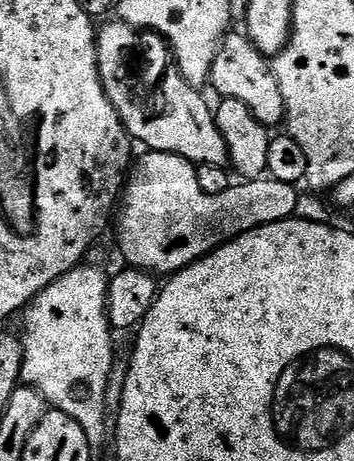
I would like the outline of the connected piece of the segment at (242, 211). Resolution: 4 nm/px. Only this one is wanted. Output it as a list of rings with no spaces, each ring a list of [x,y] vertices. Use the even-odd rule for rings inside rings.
[[[158,152],[144,155],[126,179],[117,210],[119,250],[128,267],[170,276],[245,232],[296,217],[291,194],[255,194],[256,183],[243,180],[217,196],[209,196],[197,184],[195,166],[181,156]]]

